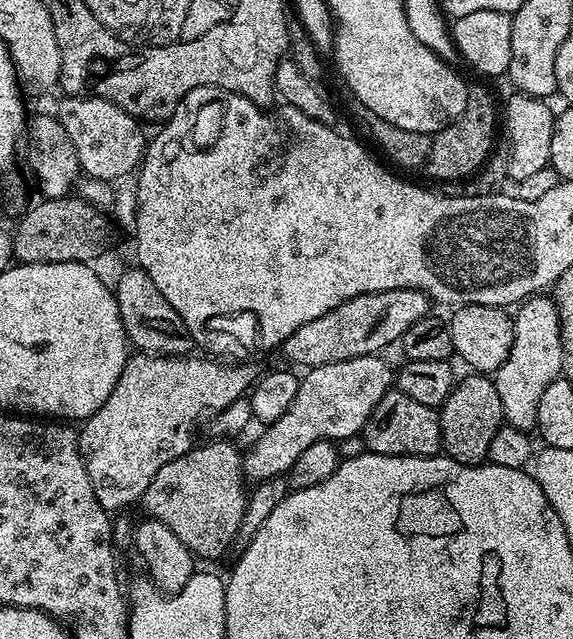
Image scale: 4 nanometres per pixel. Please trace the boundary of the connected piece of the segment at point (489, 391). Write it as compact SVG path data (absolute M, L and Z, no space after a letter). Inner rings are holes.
M476 371L454 384L453 390L439 407L441 419L441 447L444 456L464 465L482 464L489 456L491 439L505 420L503 403L499 403L499 391L493 377Z

